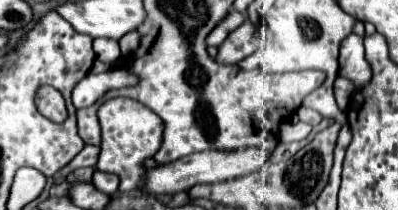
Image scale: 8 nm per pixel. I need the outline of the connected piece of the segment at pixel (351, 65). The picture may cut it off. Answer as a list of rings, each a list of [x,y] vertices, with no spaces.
[[[351,33],[351,37],[345,37],[341,41],[339,75],[351,79],[357,89],[359,89],[359,85],[365,85],[371,79],[369,65],[365,61],[365,53],[363,53],[363,37]]]

